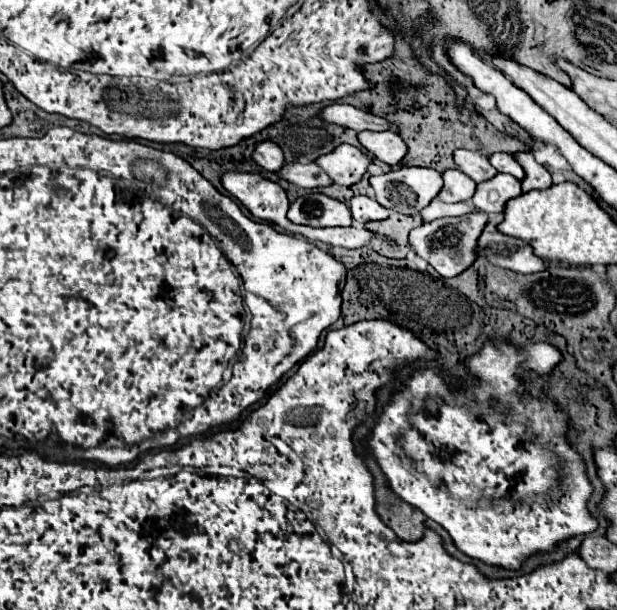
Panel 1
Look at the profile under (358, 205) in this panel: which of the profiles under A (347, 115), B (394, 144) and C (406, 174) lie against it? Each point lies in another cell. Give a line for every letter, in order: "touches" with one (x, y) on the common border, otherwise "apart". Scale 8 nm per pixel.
A: apart
B: apart
C: touches (381, 204)

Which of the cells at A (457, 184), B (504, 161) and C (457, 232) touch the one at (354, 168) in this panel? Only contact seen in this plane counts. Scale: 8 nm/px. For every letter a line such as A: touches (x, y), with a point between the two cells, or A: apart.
A: apart
B: apart
C: apart

